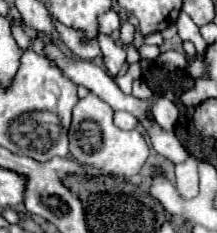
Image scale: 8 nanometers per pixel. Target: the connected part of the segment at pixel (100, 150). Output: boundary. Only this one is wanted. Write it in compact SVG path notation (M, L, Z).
M88 94L74 106L74 116L72 116L72 126L70 126L70 156L92 170L104 170L106 174L130 178L140 172L148 158L148 144L144 136L138 130L126 132L114 126L112 122L112 108L100 100L96 94Z

